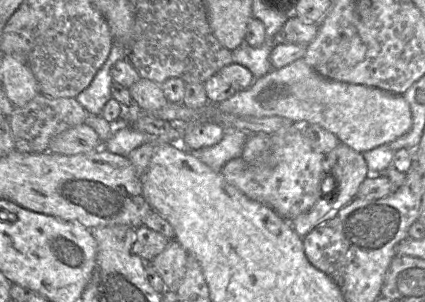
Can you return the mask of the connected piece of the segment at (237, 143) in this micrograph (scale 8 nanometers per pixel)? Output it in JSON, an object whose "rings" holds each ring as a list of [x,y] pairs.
{"rings":[[[225,131],[225,135],[219,143],[201,149],[197,155],[212,170],[221,171],[228,161],[241,157],[247,138],[254,133],[262,132]]]}

